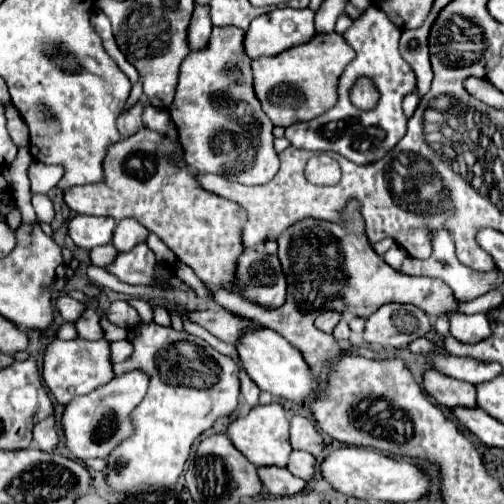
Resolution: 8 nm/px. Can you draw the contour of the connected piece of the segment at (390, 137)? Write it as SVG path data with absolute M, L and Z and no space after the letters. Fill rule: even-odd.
M370 6L362 18L354 20L344 38L356 50L356 58L340 78L340 102L316 120L288 126L286 138L296 148L306 148L312 152L338 152L354 164L364 166L384 158L406 134L408 120L402 112L402 100L406 94L416 92L416 74L398 52L400 28L396 28L380 8ZM362 76L370 78L380 92L380 100L372 110L360 110L350 102L350 88L354 86L354 80Z

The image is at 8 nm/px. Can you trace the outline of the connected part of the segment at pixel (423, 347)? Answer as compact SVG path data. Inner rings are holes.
M418 338L418 340L414 340L414 342L408 344L408 350L414 352L414 354L426 354L426 352L430 352L432 348L434 348L434 344L432 344L428 338Z

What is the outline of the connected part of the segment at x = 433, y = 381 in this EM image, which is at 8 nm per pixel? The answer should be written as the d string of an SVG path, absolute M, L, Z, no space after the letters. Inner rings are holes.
M428 370L424 374L424 388L430 396L436 398L438 404L446 408L458 406L478 406L476 402L476 386L440 374L436 370Z

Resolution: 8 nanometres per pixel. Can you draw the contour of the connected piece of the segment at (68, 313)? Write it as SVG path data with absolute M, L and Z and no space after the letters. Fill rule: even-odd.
M60 296L56 300L56 308L66 322L76 322L80 318L80 314L86 310L86 304L82 304L70 296Z

